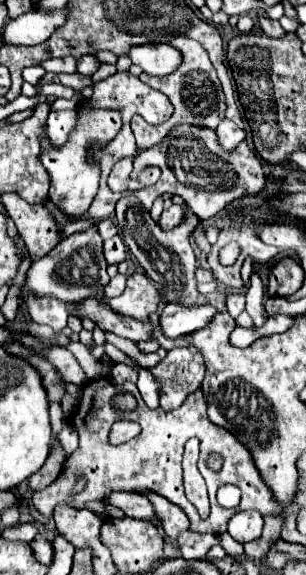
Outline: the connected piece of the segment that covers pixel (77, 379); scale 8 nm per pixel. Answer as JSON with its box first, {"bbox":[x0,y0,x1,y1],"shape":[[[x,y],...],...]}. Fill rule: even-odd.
{"bbox":[47,348,87,386],"shape":[[[47,348],[47,356],[49,360],[53,360],[53,364],[57,364],[57,370],[63,374],[63,378],[67,382],[73,382],[75,386],[85,386],[87,384],[87,376],[83,372],[83,368],[79,366],[79,362],[75,360],[75,356],[65,350],[65,348]]]}

